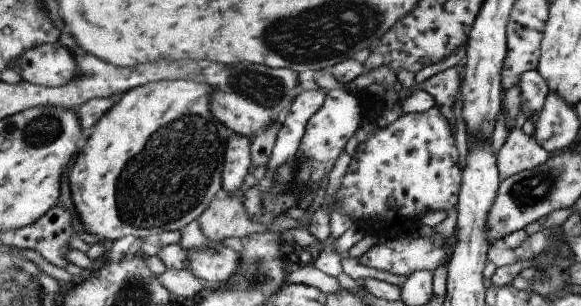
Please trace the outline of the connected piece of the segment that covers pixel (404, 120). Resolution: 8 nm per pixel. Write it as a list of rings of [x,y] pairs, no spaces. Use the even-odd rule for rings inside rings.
[[[435,106],[423,113],[401,115],[393,124],[371,136],[359,148],[342,179],[342,185],[334,201],[342,206],[345,215],[355,221],[375,221],[375,223],[393,223],[397,217],[417,219],[427,211],[451,211],[458,207],[462,186],[461,167],[459,167],[459,149],[453,125],[443,115],[443,110]]]

